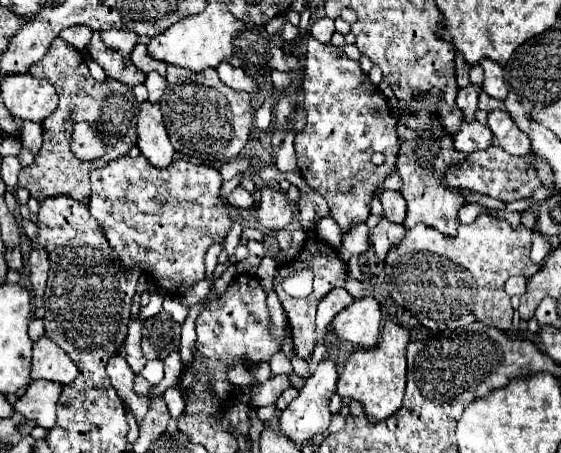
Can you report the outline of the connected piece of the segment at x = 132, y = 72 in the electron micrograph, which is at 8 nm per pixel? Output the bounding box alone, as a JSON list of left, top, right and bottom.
[87,31,145,85]

